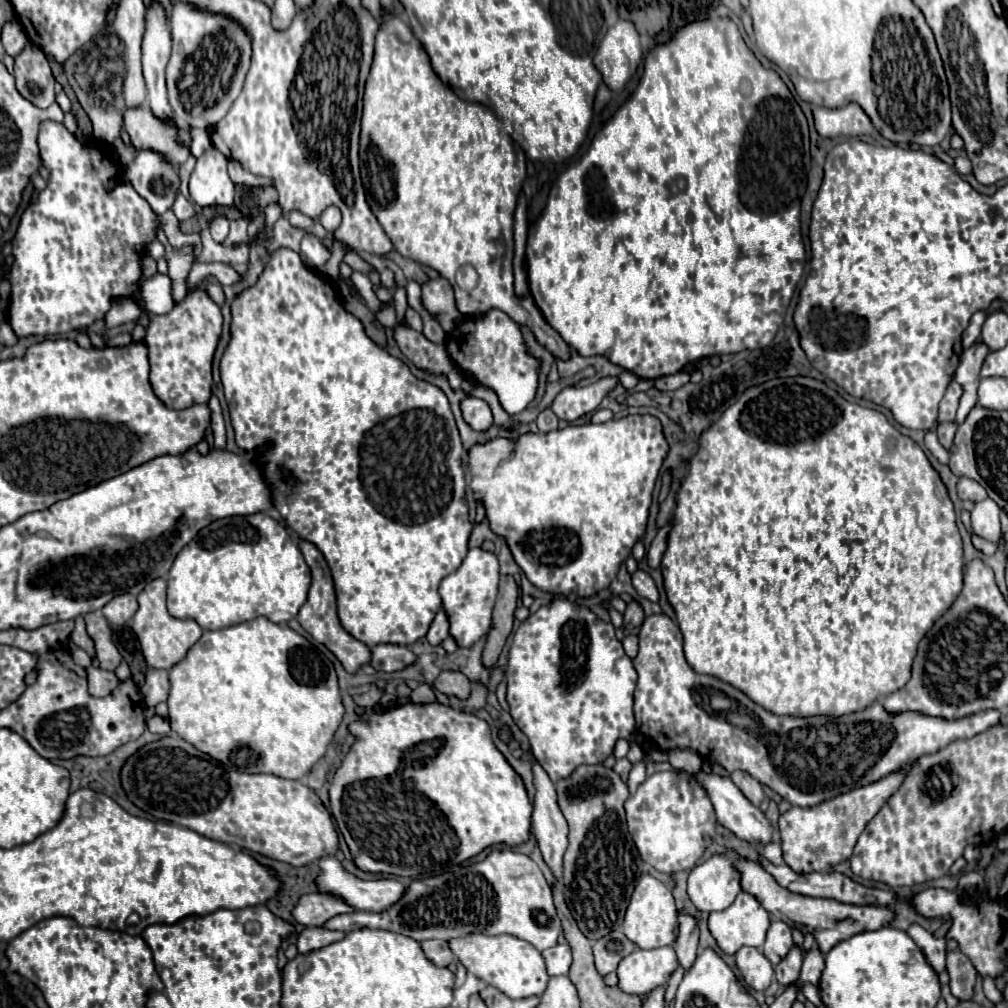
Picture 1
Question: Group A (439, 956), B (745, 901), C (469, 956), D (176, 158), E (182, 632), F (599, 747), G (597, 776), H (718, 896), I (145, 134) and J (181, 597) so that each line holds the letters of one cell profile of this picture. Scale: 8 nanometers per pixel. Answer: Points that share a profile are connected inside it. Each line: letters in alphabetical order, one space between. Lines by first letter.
A
B
C
D I
E
F
G
H
J

